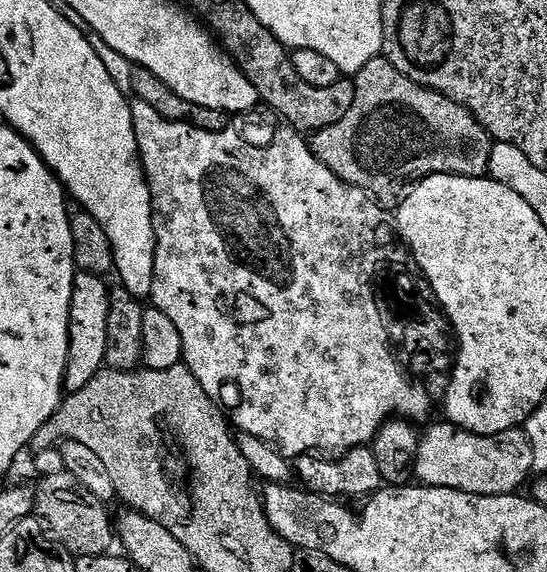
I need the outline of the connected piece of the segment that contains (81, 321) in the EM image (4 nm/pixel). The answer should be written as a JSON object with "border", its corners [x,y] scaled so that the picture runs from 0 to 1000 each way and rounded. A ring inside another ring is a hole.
{"border":[[[143,474],[130,507],[130,549],[126,551],[126,617],[119,649],[121,687],[152,682],[174,654],[192,642],[196,619],[196,552],[203,549],[201,498],[194,484]]]}

